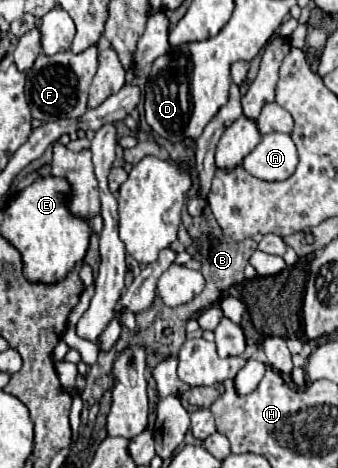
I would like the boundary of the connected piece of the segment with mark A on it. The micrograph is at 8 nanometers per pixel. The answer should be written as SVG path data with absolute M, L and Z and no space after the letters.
M266 134L260 144L244 158L242 166L260 180L286 180L294 174L298 154L288 134Z

